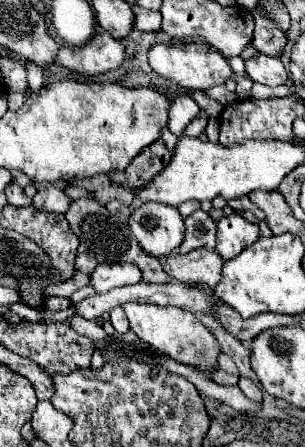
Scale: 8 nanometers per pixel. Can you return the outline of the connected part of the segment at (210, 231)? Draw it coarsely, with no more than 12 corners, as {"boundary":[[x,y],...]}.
{"boundary":[[204,210],[186,222],[182,254],[216,248],[216,222]]}

